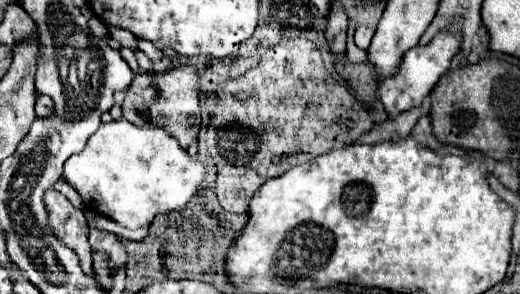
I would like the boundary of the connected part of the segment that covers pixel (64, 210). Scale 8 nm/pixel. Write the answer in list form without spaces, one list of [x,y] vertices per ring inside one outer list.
[[[55,189],[45,193],[45,203],[49,211],[49,225],[55,229],[55,235],[79,255],[83,271],[89,277],[95,277],[91,267],[91,245],[87,241],[89,225],[83,211],[75,209],[69,199]]]

